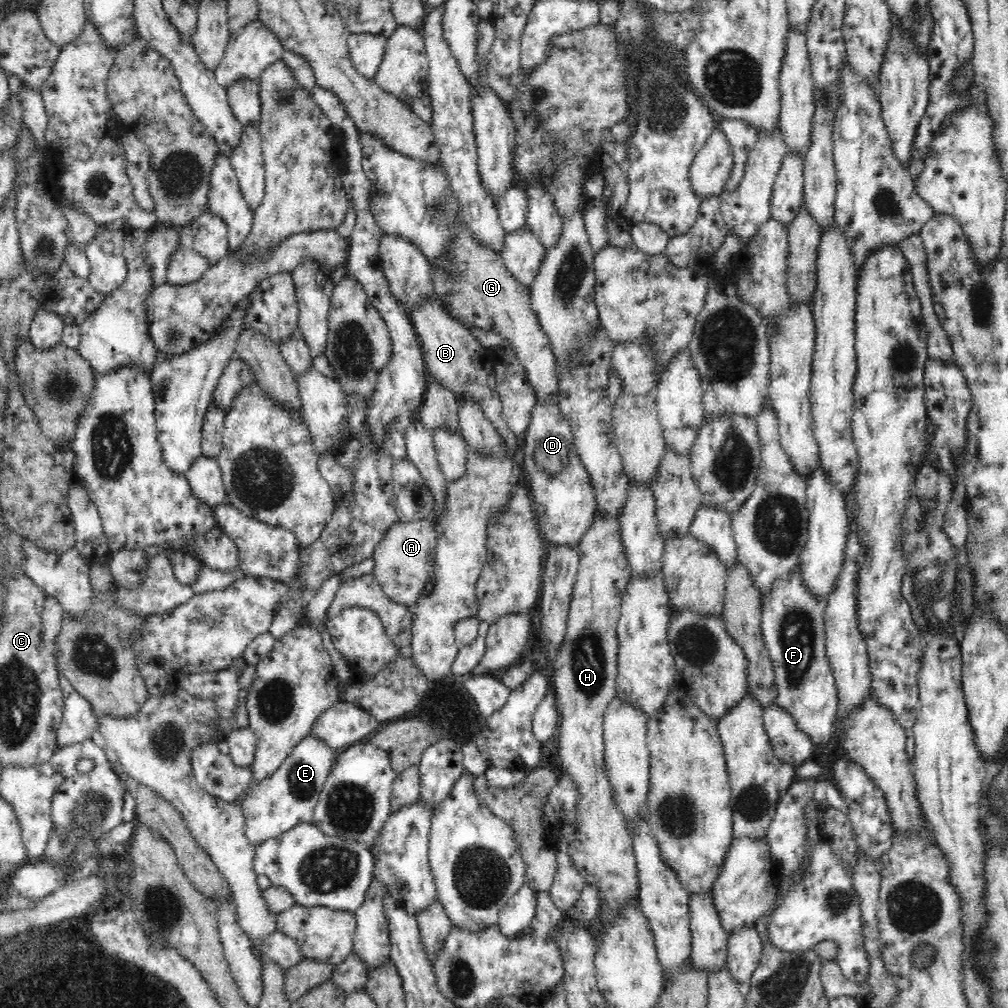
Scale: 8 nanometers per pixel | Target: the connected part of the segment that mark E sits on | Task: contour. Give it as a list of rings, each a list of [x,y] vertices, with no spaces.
[[[306,735],[269,777],[254,783],[245,792],[241,804],[245,816],[245,836],[254,846],[289,832],[294,826],[311,823],[315,806],[330,776],[337,753],[320,737]]]

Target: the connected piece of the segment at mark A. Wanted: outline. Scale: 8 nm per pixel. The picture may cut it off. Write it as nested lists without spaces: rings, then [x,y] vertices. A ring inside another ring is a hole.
[[[433,513],[417,521],[396,521],[386,531],[385,537],[374,550],[372,577],[380,584],[390,600],[415,606],[423,596],[426,584],[433,578],[436,566],[437,531],[433,525]]]

